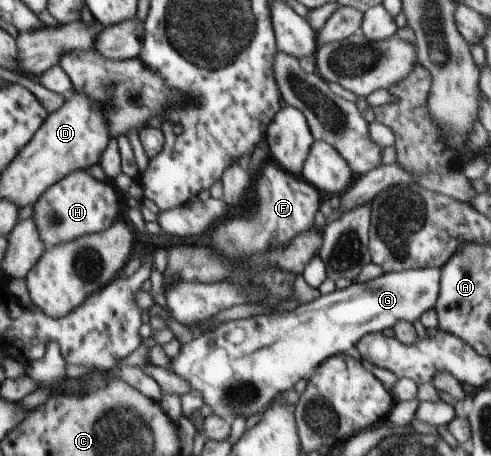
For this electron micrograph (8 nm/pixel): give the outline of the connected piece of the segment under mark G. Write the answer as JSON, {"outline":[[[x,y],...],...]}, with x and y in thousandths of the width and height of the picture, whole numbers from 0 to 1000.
{"outline":[[[888,586],[798,594],[743,621],[717,618],[703,634],[684,634],[666,647],[652,647],[642,660],[611,669],[589,684],[558,684],[546,697],[521,693],[460,706],[371,757],[367,776],[348,787],[350,803],[344,811],[387,838],[391,855],[411,860],[418,886],[432,895],[436,910],[450,912],[464,930],[473,930],[481,914],[505,917],[534,904],[548,882],[564,875],[580,855],[599,849],[611,831],[627,831],[646,800],[654,800],[666,785],[686,776],[709,776],[725,785],[727,750],[743,732],[776,730],[786,719],[802,717],[811,704],[831,704],[839,711],[847,706],[870,680],[886,675],[896,616],[898,592]]]}

